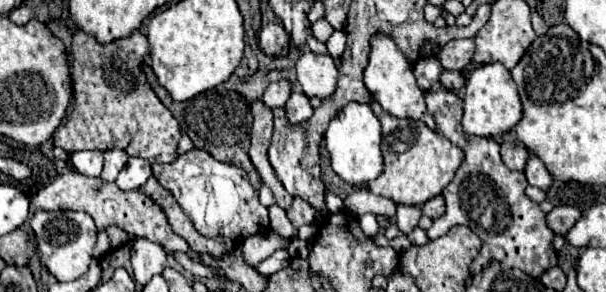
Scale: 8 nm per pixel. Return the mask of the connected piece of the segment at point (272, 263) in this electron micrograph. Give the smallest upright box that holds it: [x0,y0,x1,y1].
[255,250,289,276]

